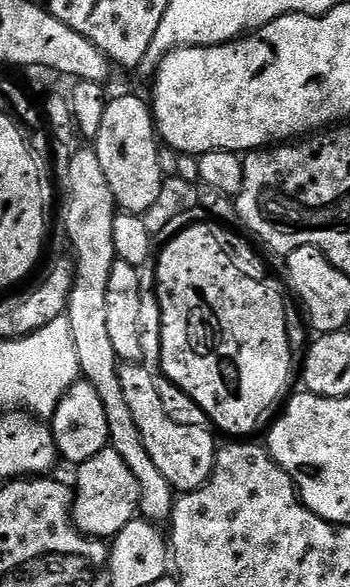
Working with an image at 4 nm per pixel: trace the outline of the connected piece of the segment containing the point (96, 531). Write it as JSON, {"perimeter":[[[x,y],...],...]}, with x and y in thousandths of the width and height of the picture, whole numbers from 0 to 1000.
{"perimeter":[[[320,765],[289,767],[263,777],[263,784],[231,789],[220,796],[223,828],[211,838],[211,898],[254,917],[320,920],[354,899],[354,893],[397,881],[394,853],[400,835],[389,814],[366,799],[366,790],[343,779],[343,770]]]}

